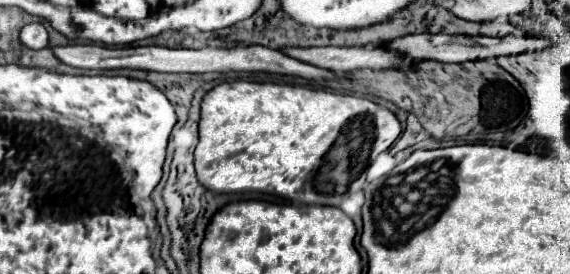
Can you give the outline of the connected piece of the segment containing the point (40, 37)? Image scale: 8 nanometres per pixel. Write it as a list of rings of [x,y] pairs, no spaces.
[[[33,22],[33,24],[23,26],[19,38],[27,48],[33,48],[33,50],[41,50],[41,48],[45,48],[49,44],[47,30],[45,30],[45,26],[41,22]]]

